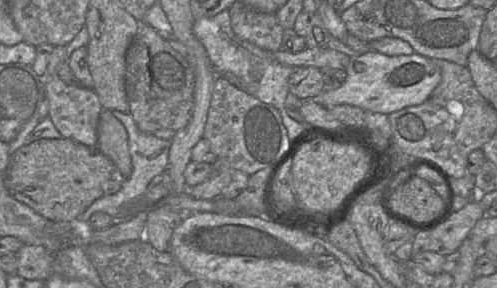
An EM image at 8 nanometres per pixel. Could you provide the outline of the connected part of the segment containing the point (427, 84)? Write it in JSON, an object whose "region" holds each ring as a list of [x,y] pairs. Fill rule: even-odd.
{"region":[[[369,51],[351,57],[345,72],[346,79],[338,89],[323,90],[317,98],[310,100],[317,100],[325,107],[348,104],[388,116],[406,107],[422,104],[441,80],[441,72],[435,61],[417,53],[387,56]]]}

